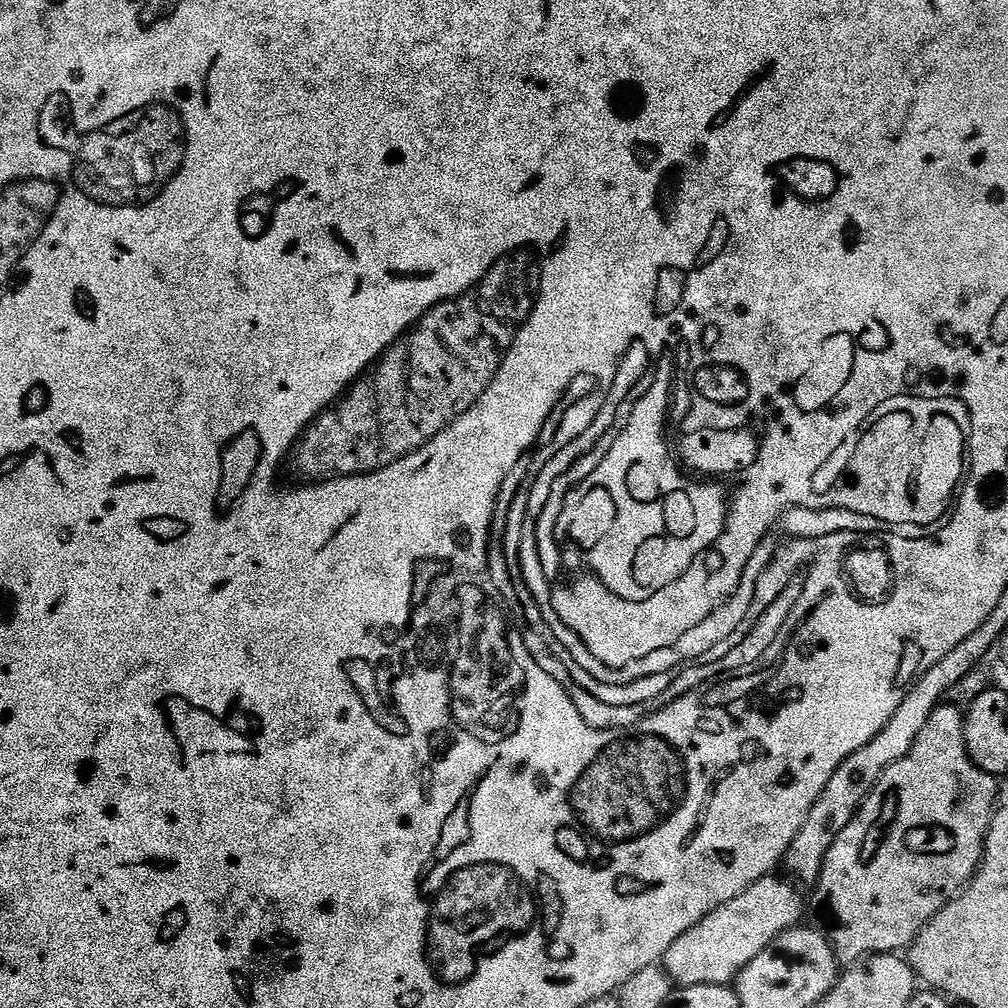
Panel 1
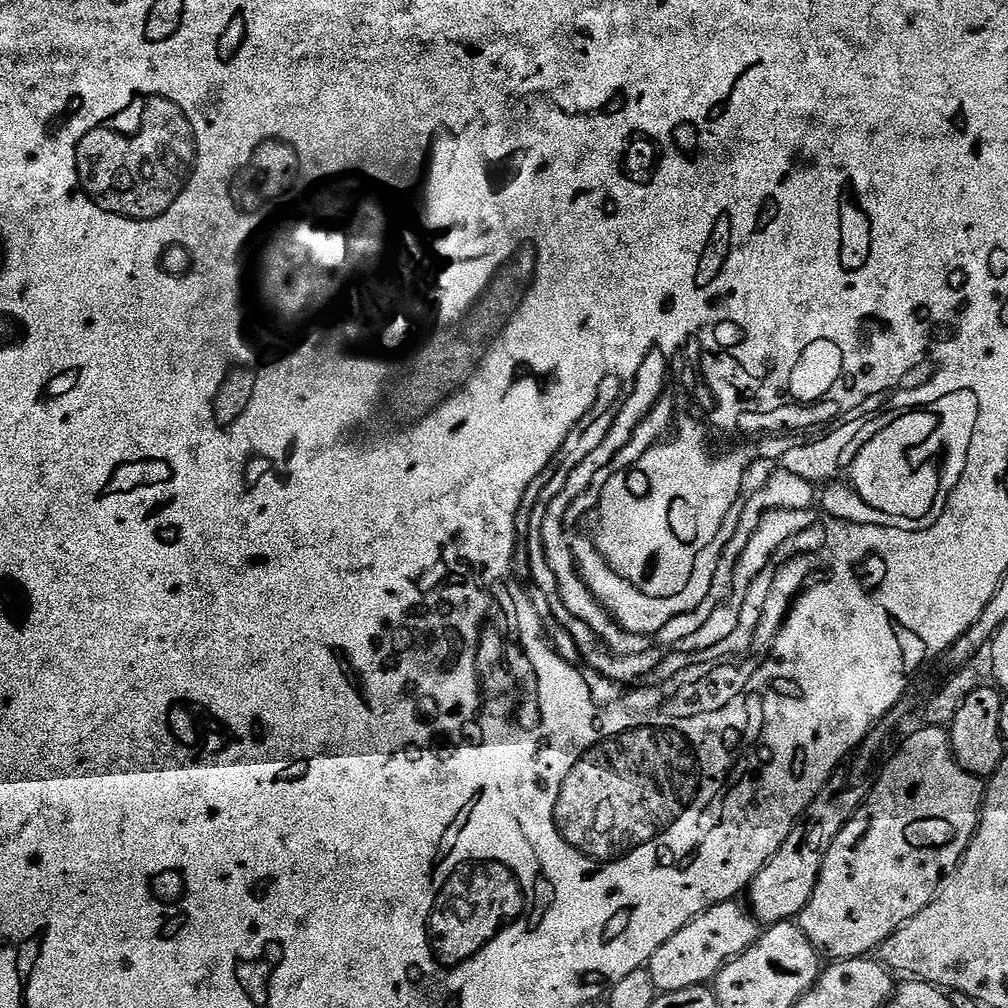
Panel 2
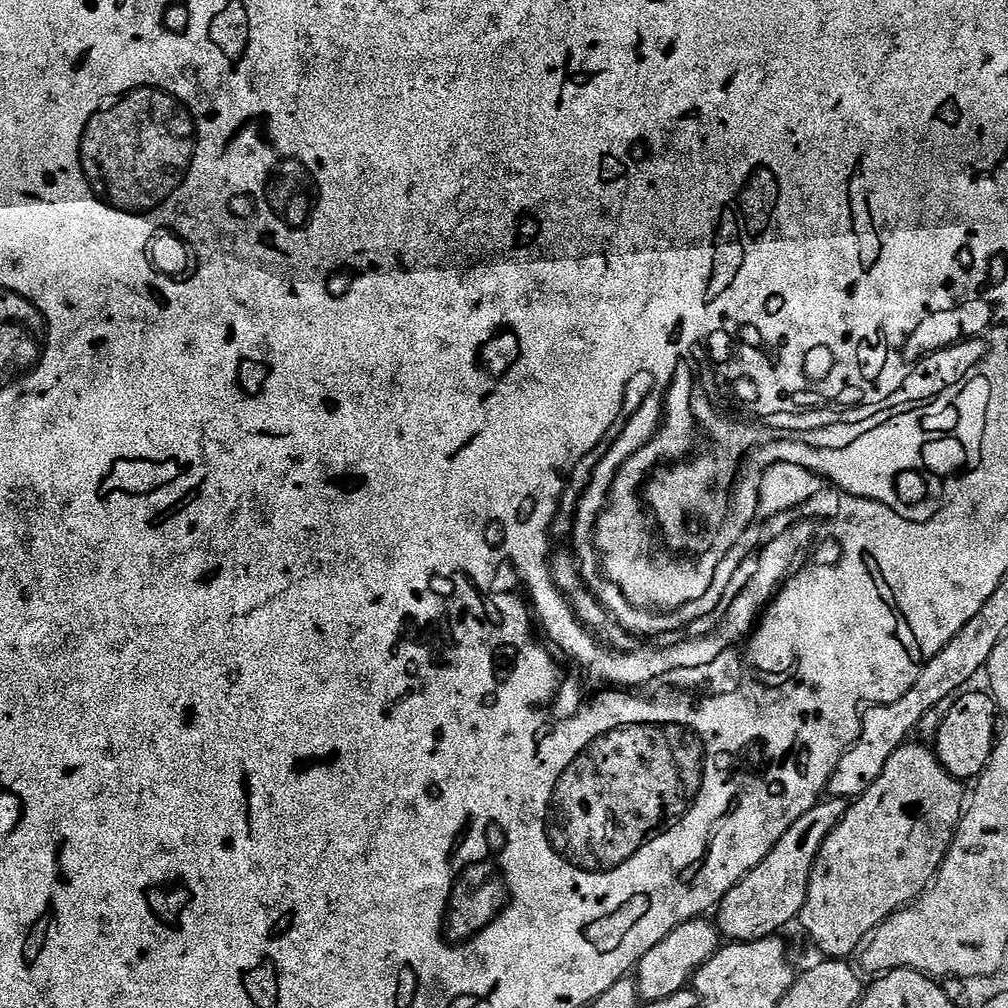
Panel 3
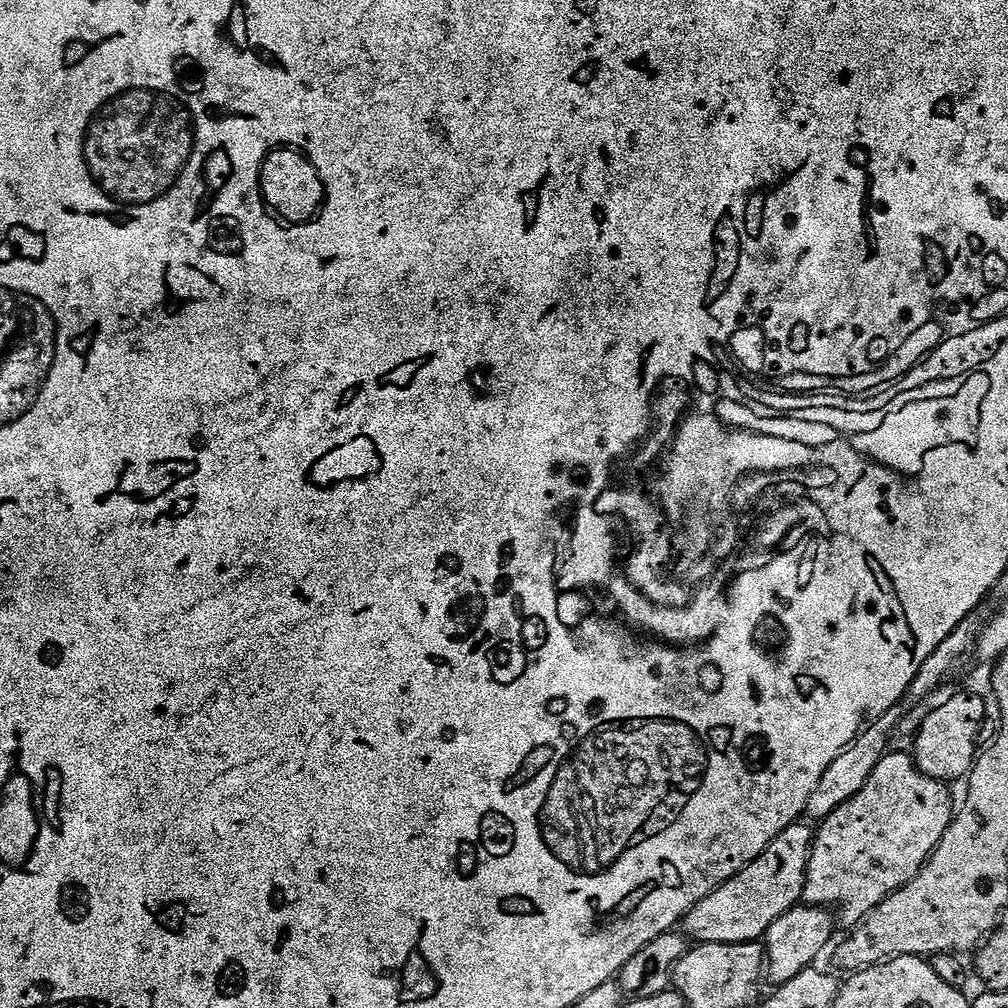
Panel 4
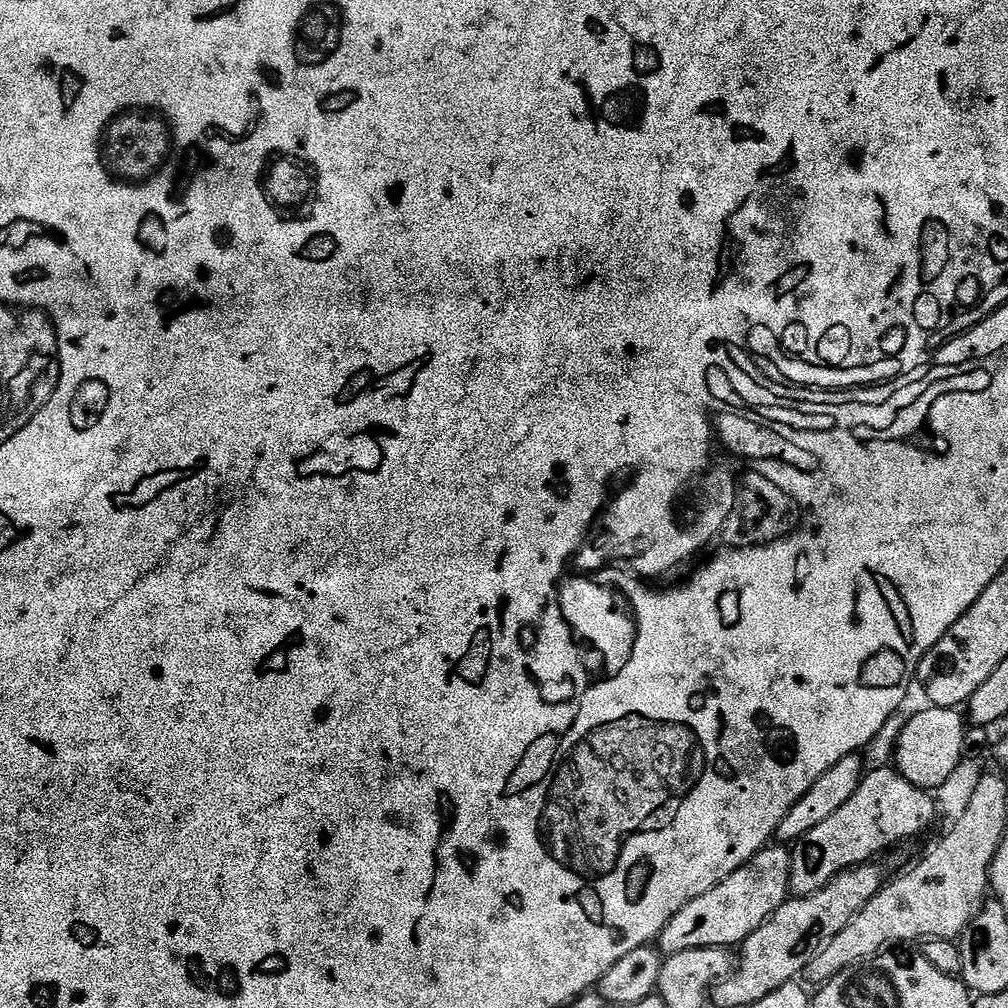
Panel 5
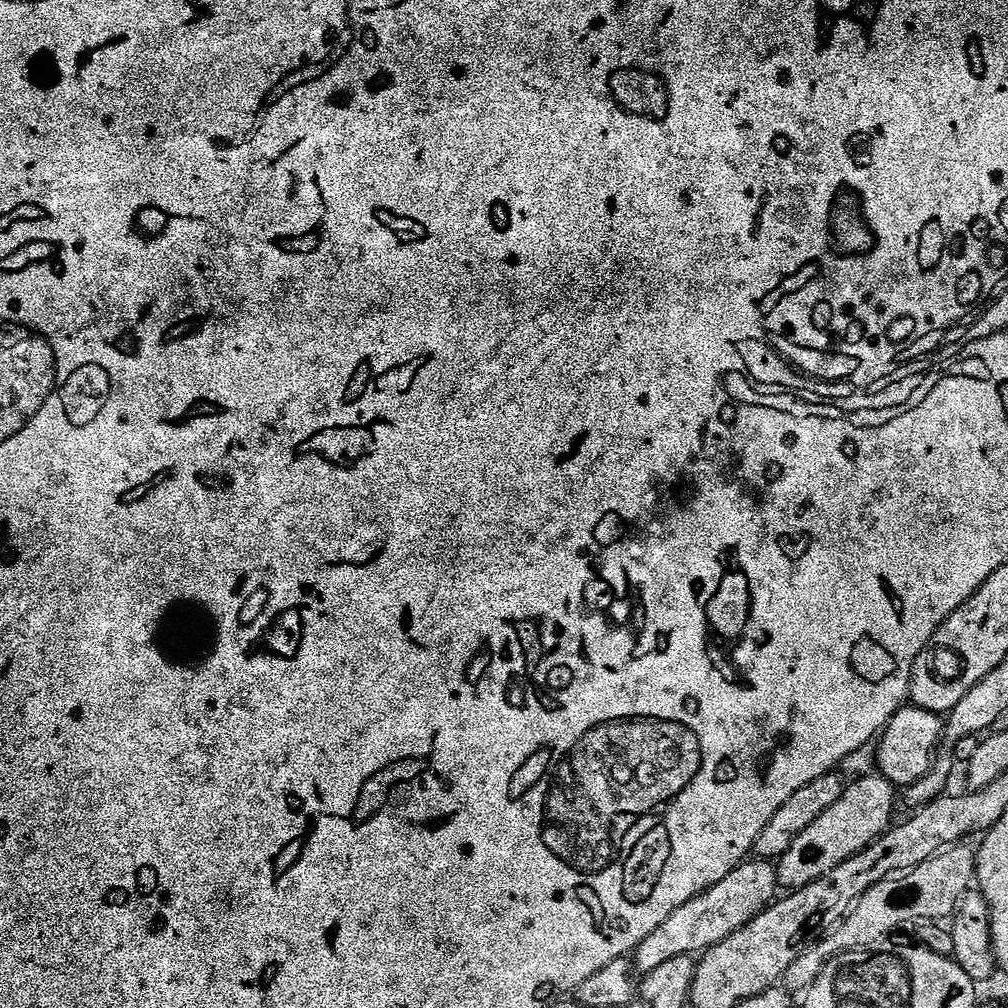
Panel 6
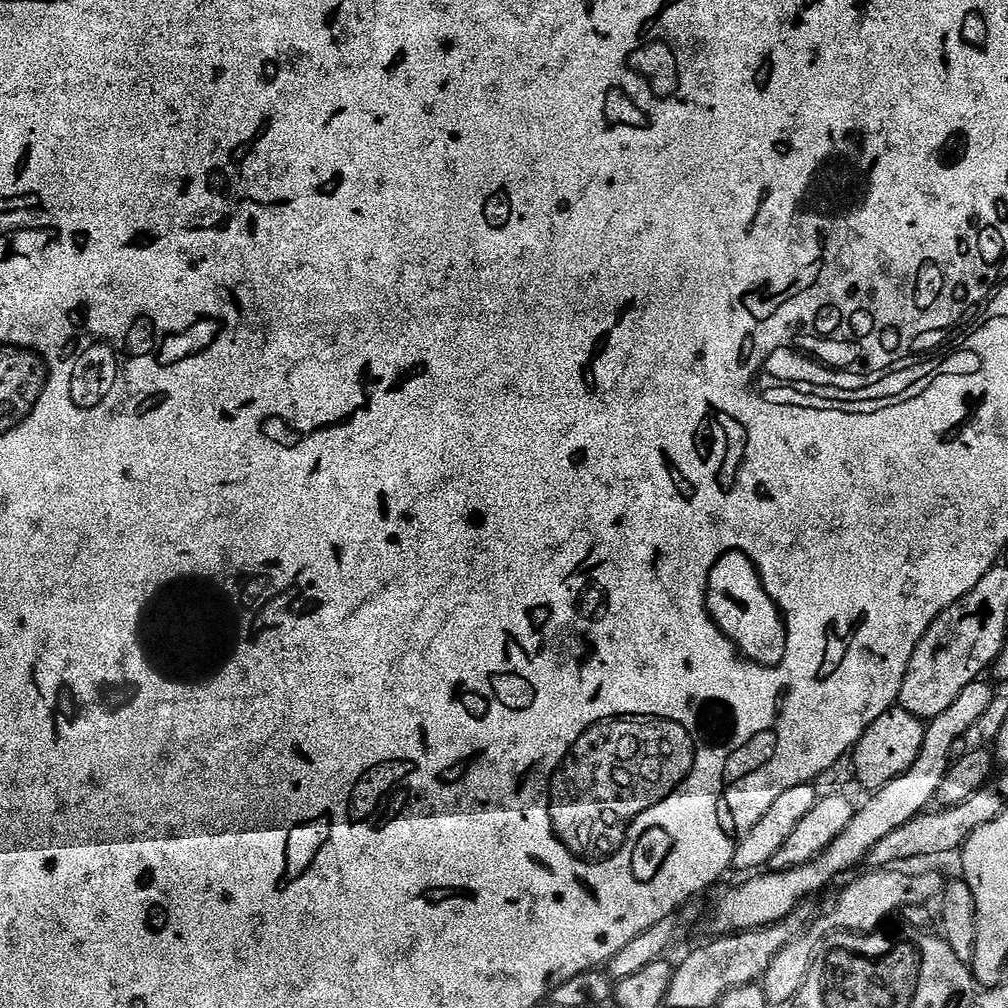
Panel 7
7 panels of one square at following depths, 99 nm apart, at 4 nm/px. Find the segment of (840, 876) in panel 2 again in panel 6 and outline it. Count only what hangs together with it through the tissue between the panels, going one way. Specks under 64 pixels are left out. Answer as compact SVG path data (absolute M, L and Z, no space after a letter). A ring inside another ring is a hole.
M879 774L849 783L842 798L838 798L838 802L834 802L834 806L830 806L830 810L820 815L808 829L802 830L802 834L794 838L794 846L775 861L777 885L784 890L810 886L810 882L822 878L822 874L830 874L834 866L866 850L897 819L896 795L896 785Z

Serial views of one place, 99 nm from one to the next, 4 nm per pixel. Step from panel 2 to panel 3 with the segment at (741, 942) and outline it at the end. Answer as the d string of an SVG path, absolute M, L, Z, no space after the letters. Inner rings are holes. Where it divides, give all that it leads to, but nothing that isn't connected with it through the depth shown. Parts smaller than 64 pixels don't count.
M708 918L691 920L682 926L678 926L670 934L666 934L666 938L662 938L662 942L658 942L658 946L654 946L654 950L650 950L643 956L634 969L634 979L638 986L638 994L641 1001L658 1002L662 998L670 998L670 994L678 994L685 991L689 987L692 975L700 968L702 962L715 954L716 949L721 947L721 944L722 933L719 927Z

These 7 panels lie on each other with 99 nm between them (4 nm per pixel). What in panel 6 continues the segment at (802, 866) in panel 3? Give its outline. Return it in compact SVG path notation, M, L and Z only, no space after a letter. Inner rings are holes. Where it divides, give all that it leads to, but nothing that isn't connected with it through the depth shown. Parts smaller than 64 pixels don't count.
M749 858L739 864L727 878L718 882L701 896L695 896L686 906L678 906L654 934L642 941L634 953L634 968L637 973L650 974L658 970L658 966L670 962L670 958L679 956L695 957L714 947L718 942L730 938L746 922L750 922L759 912L764 911L778 896L775 863Z

